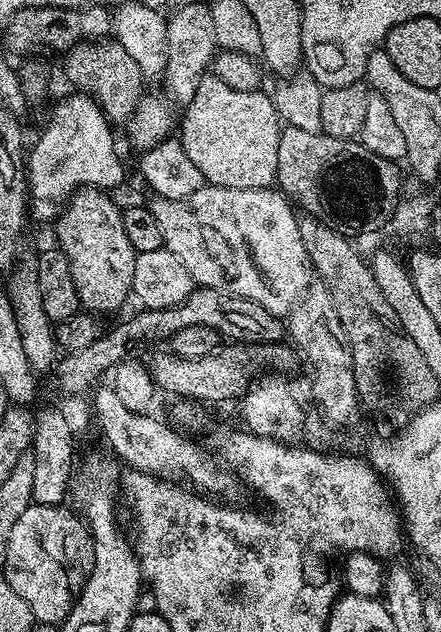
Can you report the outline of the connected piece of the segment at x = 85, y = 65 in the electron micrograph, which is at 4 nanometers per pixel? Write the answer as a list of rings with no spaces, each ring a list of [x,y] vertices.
[[[93,38],[70,47],[64,56],[65,76],[74,84],[72,87],[76,91],[84,92],[86,96],[92,96],[110,124],[124,125],[133,117],[137,103],[143,95],[143,77],[139,62],[135,62],[135,58],[131,58],[131,54],[127,54],[127,50],[123,50],[123,46],[116,39]]]

